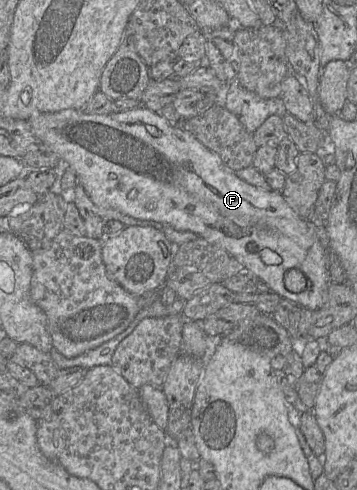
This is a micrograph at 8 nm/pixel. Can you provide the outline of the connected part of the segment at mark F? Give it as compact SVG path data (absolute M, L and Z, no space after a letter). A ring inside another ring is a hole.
M141 105L120 113L108 115L87 114L83 110L65 109L54 113L41 113L27 120L38 140L68 163L93 202L117 210L139 220L168 224L178 231L191 231L209 243L224 249L249 275L264 281L270 290L302 308L317 310L328 299L331 284L328 257L312 223L302 219L286 202L282 192L263 191L240 179L229 169L219 155L205 147L192 134L174 128L160 112ZM255 243L258 252L269 249L282 259L278 265L267 265L259 253L251 253L247 246ZM292 268L299 269L307 278L303 292L293 293L284 285L284 275Z

